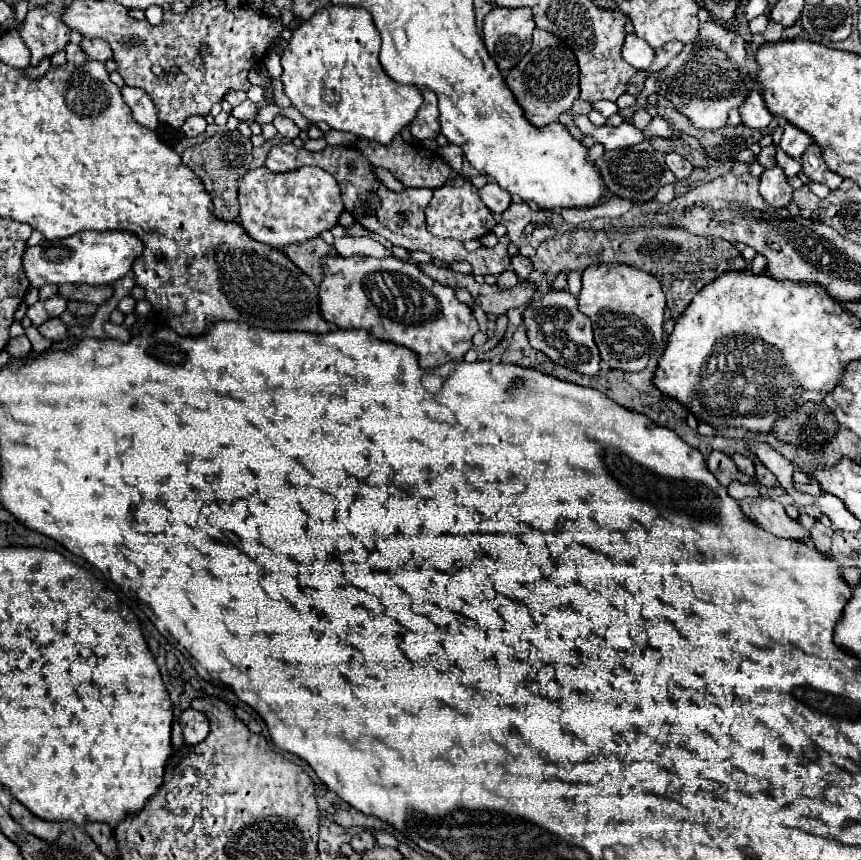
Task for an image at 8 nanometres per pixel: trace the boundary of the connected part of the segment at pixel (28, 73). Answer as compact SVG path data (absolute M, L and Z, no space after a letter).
M43 59L39 67L27 67L27 69L23 69L21 73L23 73L27 79L41 79L41 77L47 73L47 69L49 69L49 59Z

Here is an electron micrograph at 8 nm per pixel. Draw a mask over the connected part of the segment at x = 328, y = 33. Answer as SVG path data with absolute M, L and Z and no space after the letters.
M323 7L313 13L311 19L303 21L291 35L281 55L281 83L285 95L303 117L313 123L327 123L331 129L347 131L365 139L375 139L383 145L391 143L393 137L417 115L423 97L413 85L395 83L379 63L379 31L369 21L369 11L353 7Z

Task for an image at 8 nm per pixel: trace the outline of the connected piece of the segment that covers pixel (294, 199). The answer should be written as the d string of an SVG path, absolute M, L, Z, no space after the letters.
M267 167L247 171L245 177L239 181L239 205L239 223L243 225L247 235L271 247L283 247L291 243L317 239L321 237L321 233L331 231L335 225L339 225L339 217L345 211L335 177L323 171L321 167L301 167L289 173L271 173Z

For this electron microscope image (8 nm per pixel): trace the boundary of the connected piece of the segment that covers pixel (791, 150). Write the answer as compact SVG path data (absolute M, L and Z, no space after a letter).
M787 123L779 147L781 147L787 155L799 159L811 143L813 143L813 137L811 137L811 135L805 135L805 131L801 131L799 127L793 127L791 123Z

